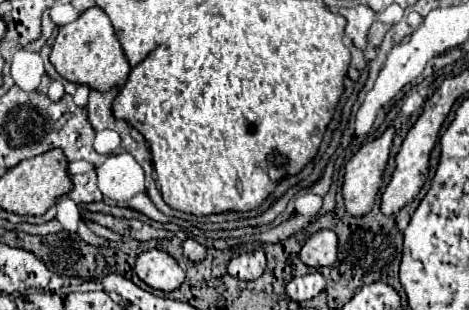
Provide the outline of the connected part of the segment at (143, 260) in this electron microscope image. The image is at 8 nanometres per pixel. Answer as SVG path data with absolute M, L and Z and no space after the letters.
M158 249L140 253L134 271L146 285L166 293L178 289L184 281L184 269L180 269L180 265L168 253Z

